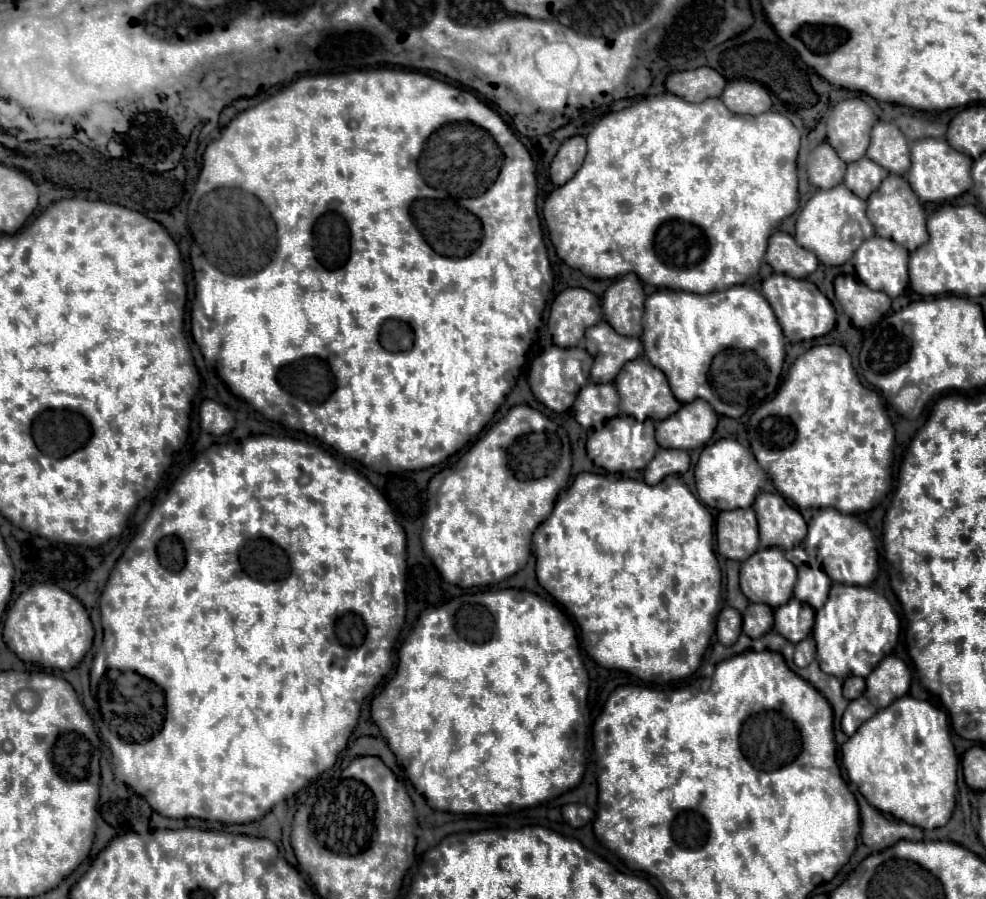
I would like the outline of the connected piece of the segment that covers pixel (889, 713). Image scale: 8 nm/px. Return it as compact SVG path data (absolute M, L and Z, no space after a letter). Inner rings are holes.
M904 696L892 702L892 706L878 710L852 738L848 738L848 742L842 744L842 762L848 778L858 784L860 794L864 794L876 810L892 814L910 826L920 826L924 830L944 826L956 808L958 758L946 730L944 714L926 700Z

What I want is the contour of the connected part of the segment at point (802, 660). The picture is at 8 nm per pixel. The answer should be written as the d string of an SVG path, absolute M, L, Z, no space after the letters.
M808 636L806 640L796 644L796 654L794 654L794 662L798 668L808 666L812 660L816 658L816 642L812 636Z

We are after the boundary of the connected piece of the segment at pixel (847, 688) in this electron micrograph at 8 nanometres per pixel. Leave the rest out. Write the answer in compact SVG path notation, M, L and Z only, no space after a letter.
M846 678L844 680L844 698L856 700L858 696L862 696L864 688L866 688L866 682L862 678Z

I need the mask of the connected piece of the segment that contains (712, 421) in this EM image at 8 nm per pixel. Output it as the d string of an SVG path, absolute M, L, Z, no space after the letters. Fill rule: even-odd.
M698 398L656 424L656 442L662 448L700 448L712 438L716 422L718 414L712 406Z

